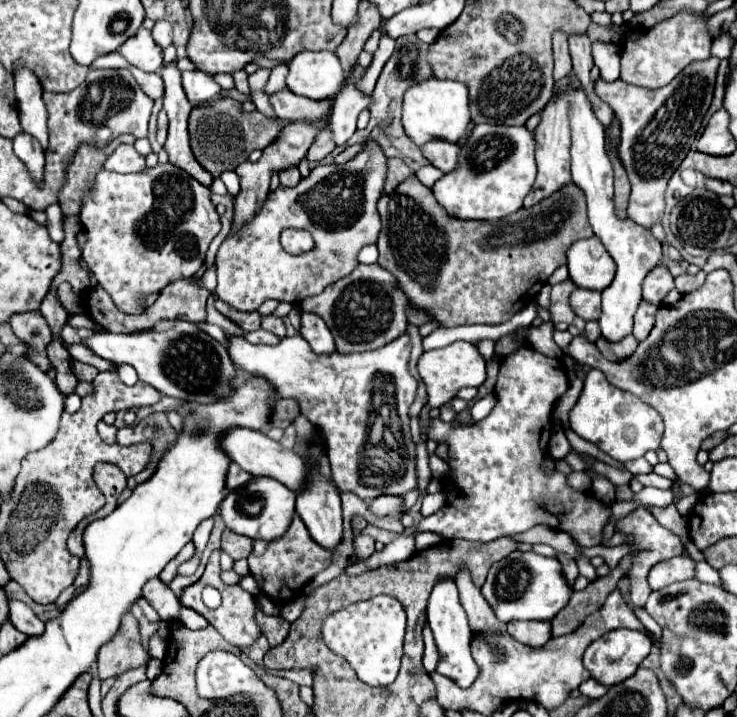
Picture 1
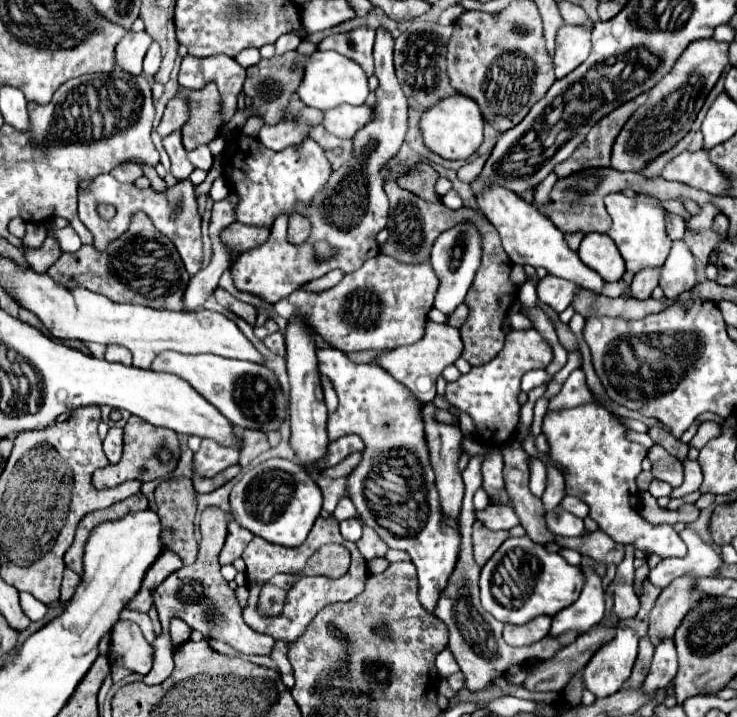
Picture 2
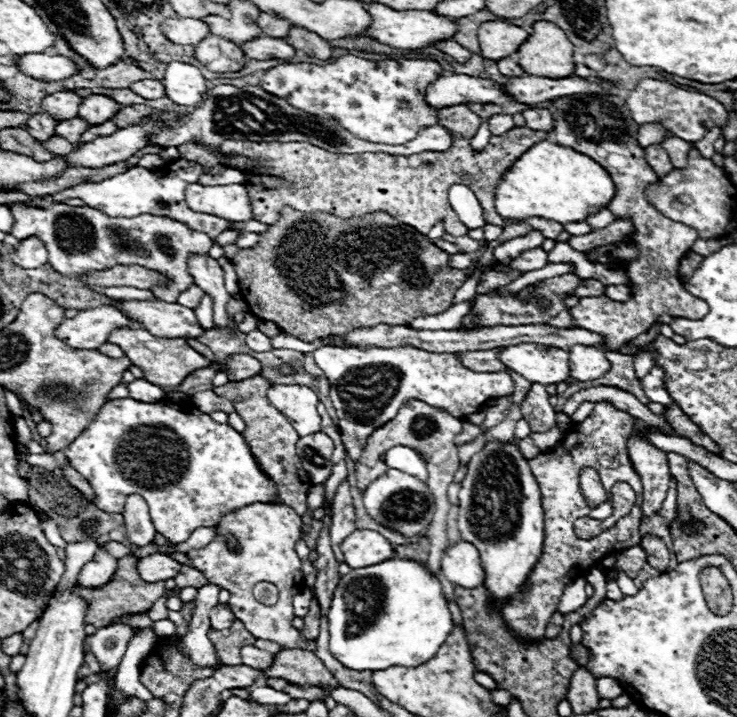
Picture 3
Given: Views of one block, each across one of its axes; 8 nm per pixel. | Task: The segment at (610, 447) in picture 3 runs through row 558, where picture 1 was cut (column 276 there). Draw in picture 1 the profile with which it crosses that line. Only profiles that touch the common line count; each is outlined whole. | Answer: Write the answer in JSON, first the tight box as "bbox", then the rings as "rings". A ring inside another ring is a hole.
{"bbox":[248,516,334,606],"rings":[[[294,516],[290,528],[278,540],[254,540],[254,550],[248,556],[250,574],[258,582],[260,590],[270,596],[280,606],[294,600],[306,582],[310,582],[316,574],[320,574],[332,562],[334,550],[322,550],[308,534],[304,522]]]}

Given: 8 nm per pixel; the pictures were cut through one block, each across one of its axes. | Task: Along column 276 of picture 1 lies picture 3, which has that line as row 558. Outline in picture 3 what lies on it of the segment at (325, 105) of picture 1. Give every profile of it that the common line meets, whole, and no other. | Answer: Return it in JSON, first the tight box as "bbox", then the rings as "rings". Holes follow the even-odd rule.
{"bbox":[78,544,118,588],"rings":[[[98,544],[96,556],[82,568],[82,572],[78,576],[82,580],[82,586],[96,588],[96,586],[110,582],[116,572],[116,562],[118,560],[114,556],[110,556],[102,544]]]}

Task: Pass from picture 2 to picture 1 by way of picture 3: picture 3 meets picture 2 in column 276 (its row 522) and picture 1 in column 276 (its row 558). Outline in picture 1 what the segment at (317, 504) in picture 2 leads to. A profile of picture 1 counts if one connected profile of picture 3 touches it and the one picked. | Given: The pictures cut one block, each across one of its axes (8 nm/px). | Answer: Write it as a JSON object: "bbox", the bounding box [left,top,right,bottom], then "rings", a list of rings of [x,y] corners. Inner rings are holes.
{"bbox":[220,478,296,540],"rings":[[[252,478],[248,484],[228,492],[228,496],[220,504],[220,516],[236,534],[248,536],[252,540],[276,540],[288,530],[294,518],[294,500],[296,494],[286,486],[280,486],[274,478]]]}

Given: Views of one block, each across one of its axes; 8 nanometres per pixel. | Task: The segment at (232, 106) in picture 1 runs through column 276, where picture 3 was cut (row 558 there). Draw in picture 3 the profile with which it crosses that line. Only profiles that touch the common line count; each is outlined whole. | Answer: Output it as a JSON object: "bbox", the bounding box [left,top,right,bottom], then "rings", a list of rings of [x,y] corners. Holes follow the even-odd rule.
{"bbox":[82,556,166,628],"rings":[[[136,556],[118,558],[118,568],[108,584],[98,586],[98,588],[84,588],[82,592],[82,596],[86,596],[86,602],[90,604],[90,608],[86,610],[86,624],[94,624],[96,628],[100,628],[122,614],[148,612],[154,600],[158,600],[164,594],[166,594],[164,584],[146,584],[144,580],[140,580],[140,576],[136,574]]]}

